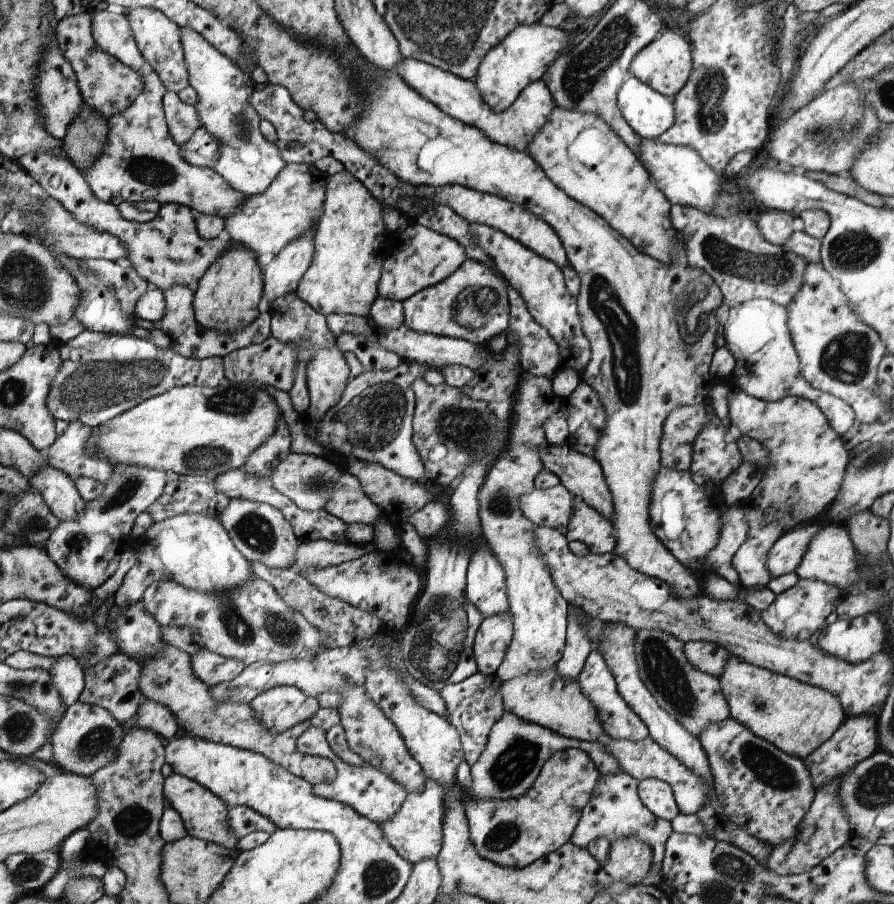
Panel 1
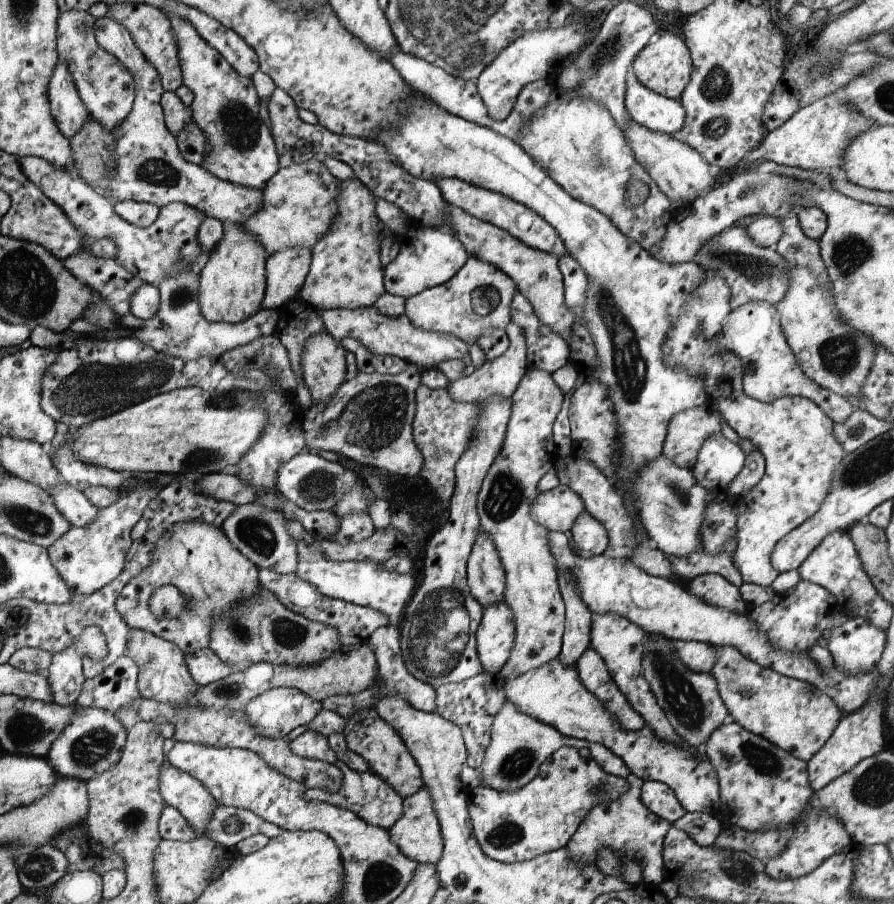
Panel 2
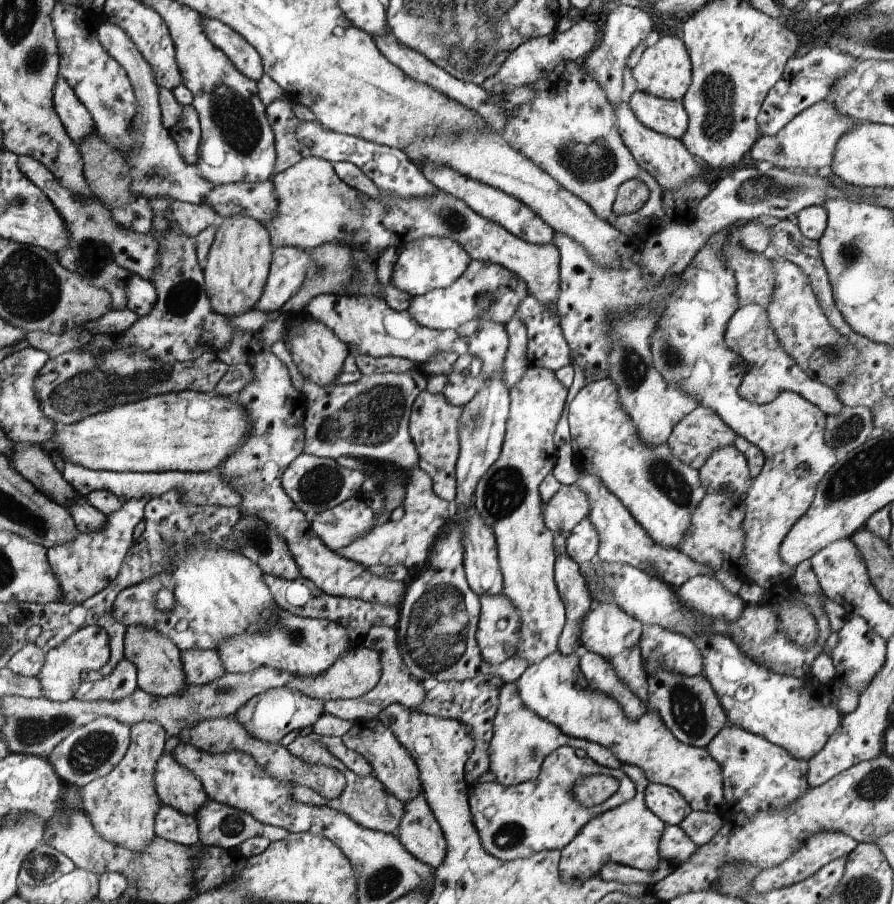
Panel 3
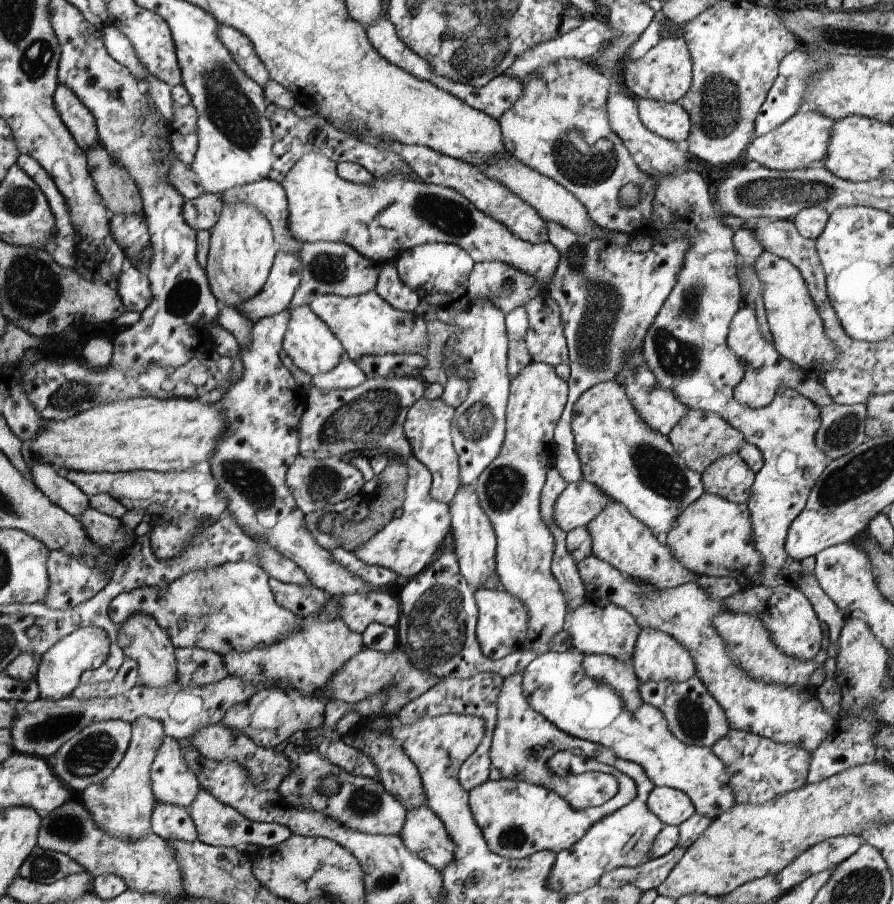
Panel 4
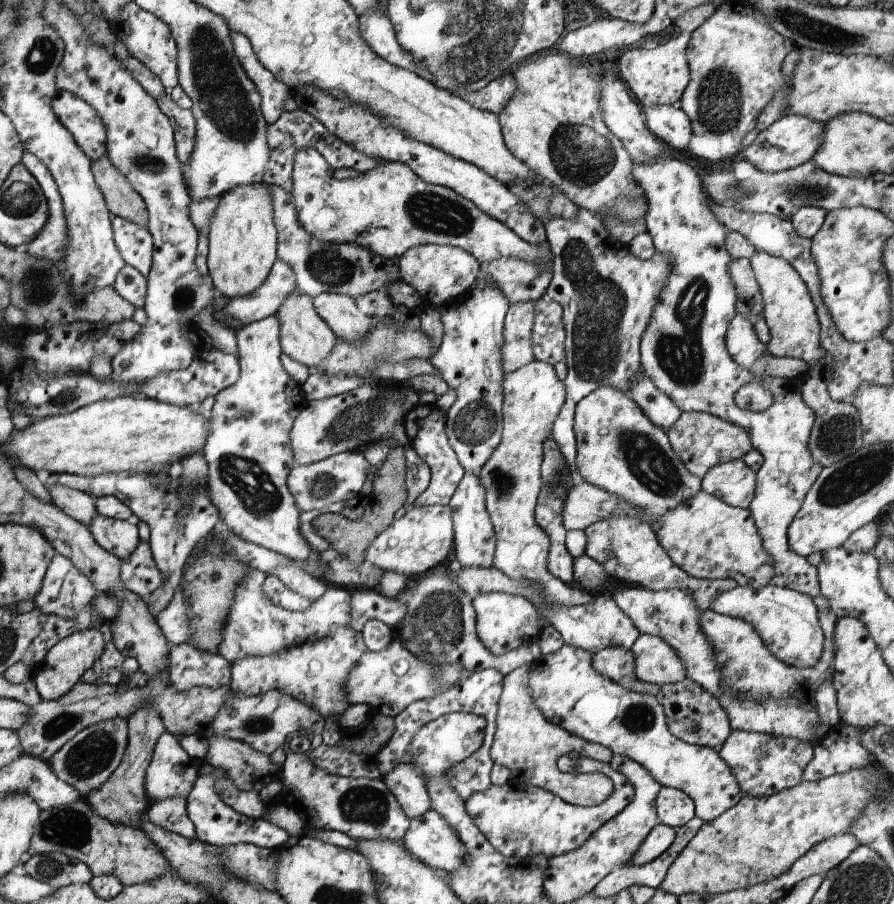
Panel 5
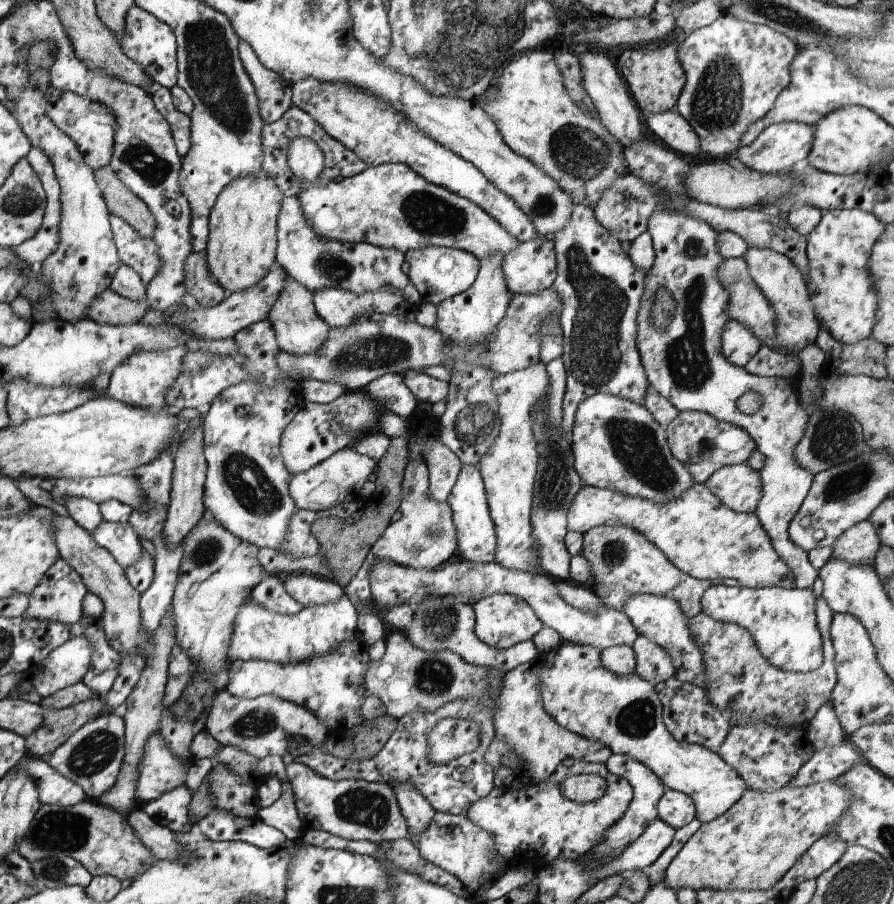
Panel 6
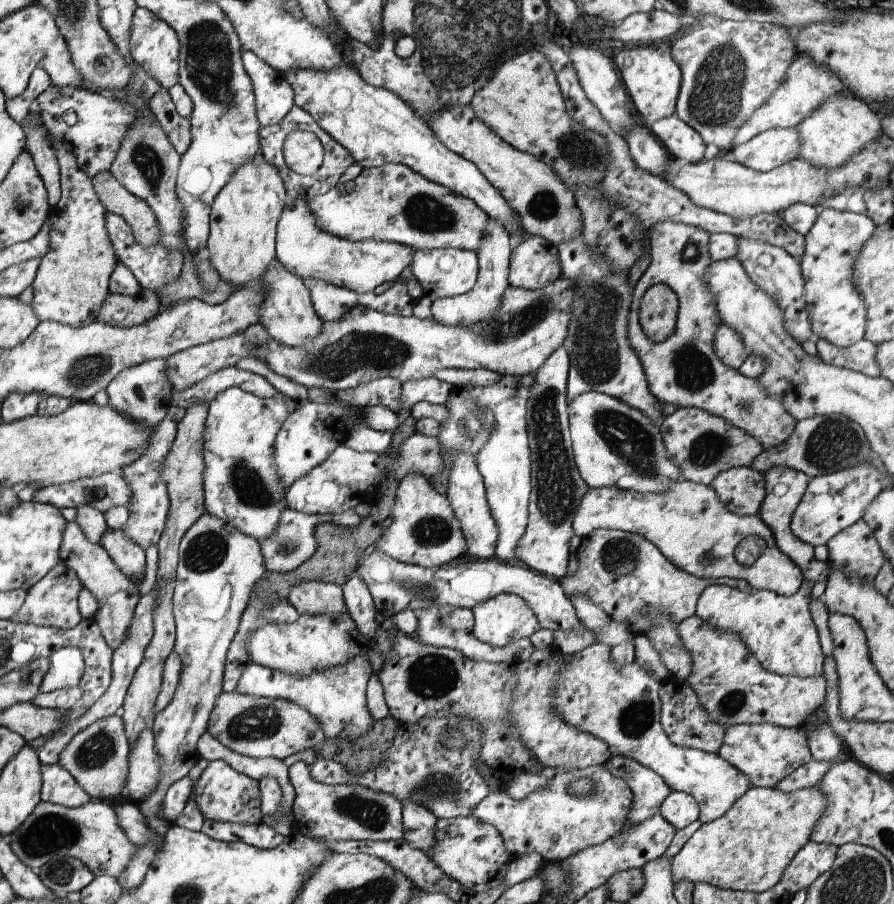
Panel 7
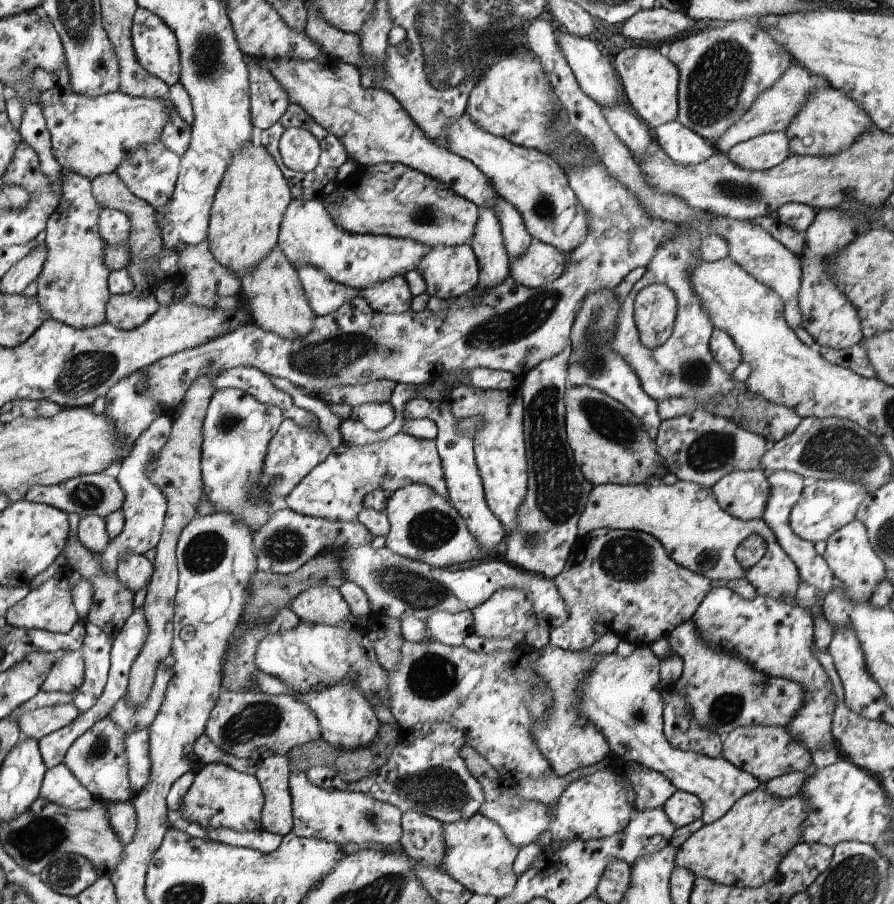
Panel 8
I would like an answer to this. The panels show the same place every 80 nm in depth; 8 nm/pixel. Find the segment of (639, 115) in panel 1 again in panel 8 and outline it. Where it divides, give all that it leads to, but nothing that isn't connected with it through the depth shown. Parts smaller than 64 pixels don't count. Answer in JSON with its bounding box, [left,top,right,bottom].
[655,119,716,166]

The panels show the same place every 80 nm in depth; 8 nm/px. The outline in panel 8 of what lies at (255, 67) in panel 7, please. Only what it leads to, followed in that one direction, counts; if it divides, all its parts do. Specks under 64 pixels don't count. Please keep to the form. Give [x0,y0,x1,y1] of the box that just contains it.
[247,58,291,130]

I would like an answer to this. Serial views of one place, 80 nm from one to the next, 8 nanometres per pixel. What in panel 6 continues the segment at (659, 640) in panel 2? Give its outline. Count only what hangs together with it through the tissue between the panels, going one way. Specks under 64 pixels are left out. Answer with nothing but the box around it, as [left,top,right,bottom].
[655,677,732,753]

